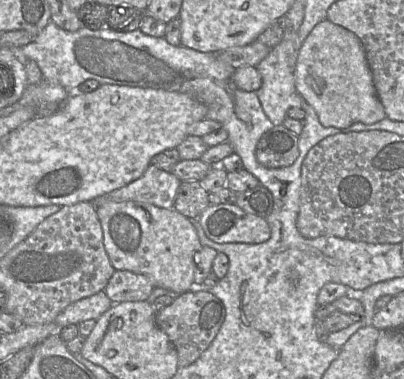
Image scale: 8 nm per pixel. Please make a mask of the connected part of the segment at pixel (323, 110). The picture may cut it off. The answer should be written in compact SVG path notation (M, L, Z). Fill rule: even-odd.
M327 19L315 25L299 50L295 86L300 96L314 108L324 127L374 124L386 118L361 40L350 30Z

